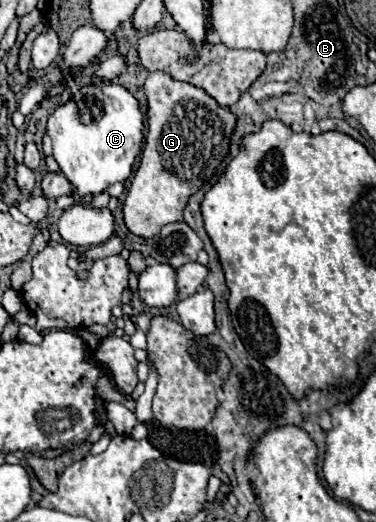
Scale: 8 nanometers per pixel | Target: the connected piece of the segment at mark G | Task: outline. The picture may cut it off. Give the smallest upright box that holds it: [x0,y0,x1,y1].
[122,71,236,239]

